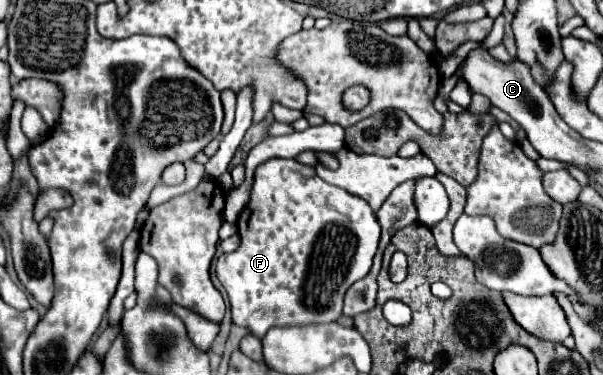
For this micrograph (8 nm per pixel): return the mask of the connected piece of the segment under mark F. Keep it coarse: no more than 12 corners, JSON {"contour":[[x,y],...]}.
{"contour":[[293,158],[257,166],[233,322],[329,324],[381,236],[359,196]]}

